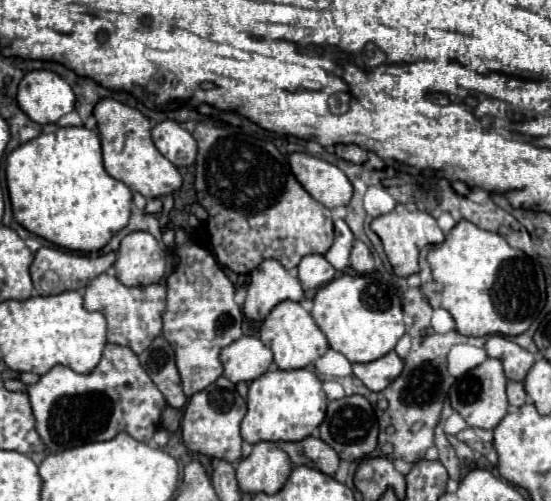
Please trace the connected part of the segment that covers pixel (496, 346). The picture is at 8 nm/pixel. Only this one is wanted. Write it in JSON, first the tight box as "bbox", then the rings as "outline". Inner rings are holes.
{"bbox":[485,334,535,382],"outline":[[[497,334],[489,336],[485,344],[485,352],[489,358],[497,358],[503,362],[505,376],[507,380],[513,380],[513,382],[523,382],[529,368],[535,364],[533,354],[529,354],[515,342],[507,340],[505,336],[497,336]]]}

